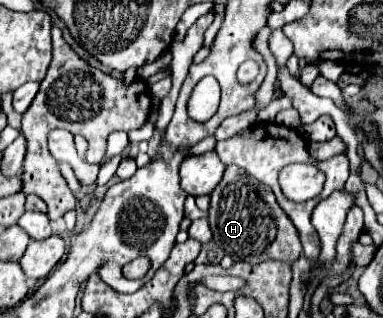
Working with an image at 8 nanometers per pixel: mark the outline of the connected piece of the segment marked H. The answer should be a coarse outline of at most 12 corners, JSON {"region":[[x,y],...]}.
{"region":[[229,165],[211,193],[223,253],[247,263],[301,255],[275,195]]}

